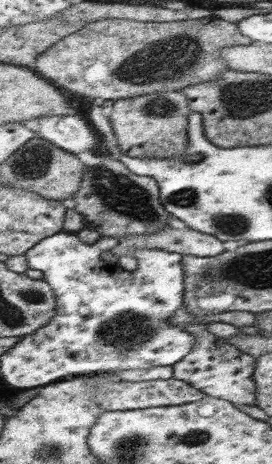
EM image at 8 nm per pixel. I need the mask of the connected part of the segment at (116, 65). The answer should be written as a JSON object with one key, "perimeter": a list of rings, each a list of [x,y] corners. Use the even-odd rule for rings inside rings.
{"perimeter":[[[211,16],[171,22],[141,22],[131,19],[106,18],[90,22],[81,30],[63,37],[51,48],[41,53],[31,65],[43,78],[55,86],[67,88],[72,94],[94,101],[119,100],[143,96],[153,92],[179,92],[187,86],[217,78],[229,70],[221,57],[223,48],[247,46],[254,40],[239,31],[237,23]]]}

